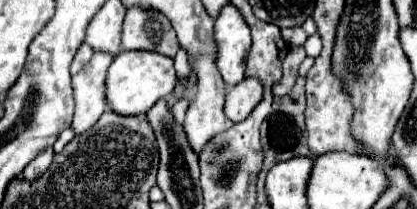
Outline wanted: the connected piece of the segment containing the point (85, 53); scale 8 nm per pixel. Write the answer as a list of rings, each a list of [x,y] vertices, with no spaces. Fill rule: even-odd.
[[[83,43],[81,47],[79,47],[79,51],[77,51],[77,55],[75,55],[75,59],[73,59],[73,63],[71,63],[71,75],[75,75],[75,73],[79,73],[79,69],[85,65],[85,63],[89,63],[89,59],[91,59],[91,55],[93,55],[93,51],[91,51],[91,47],[87,47],[87,43]]]

